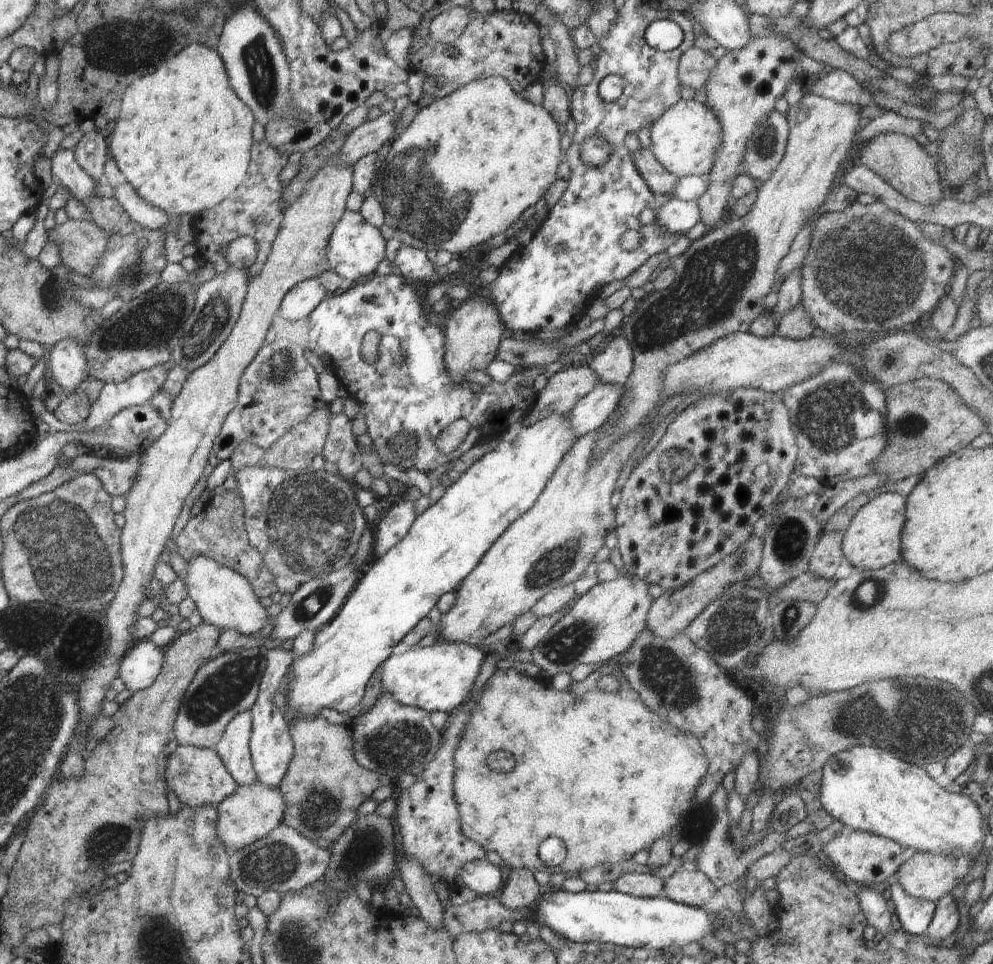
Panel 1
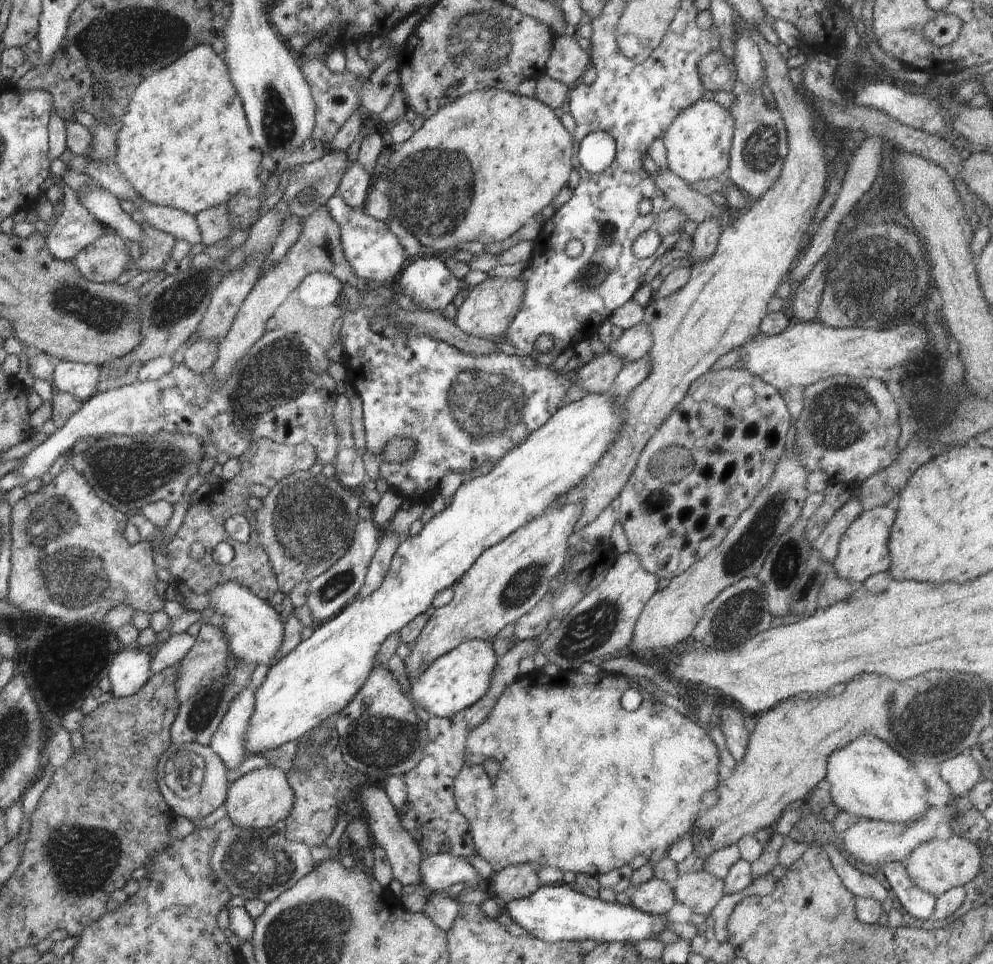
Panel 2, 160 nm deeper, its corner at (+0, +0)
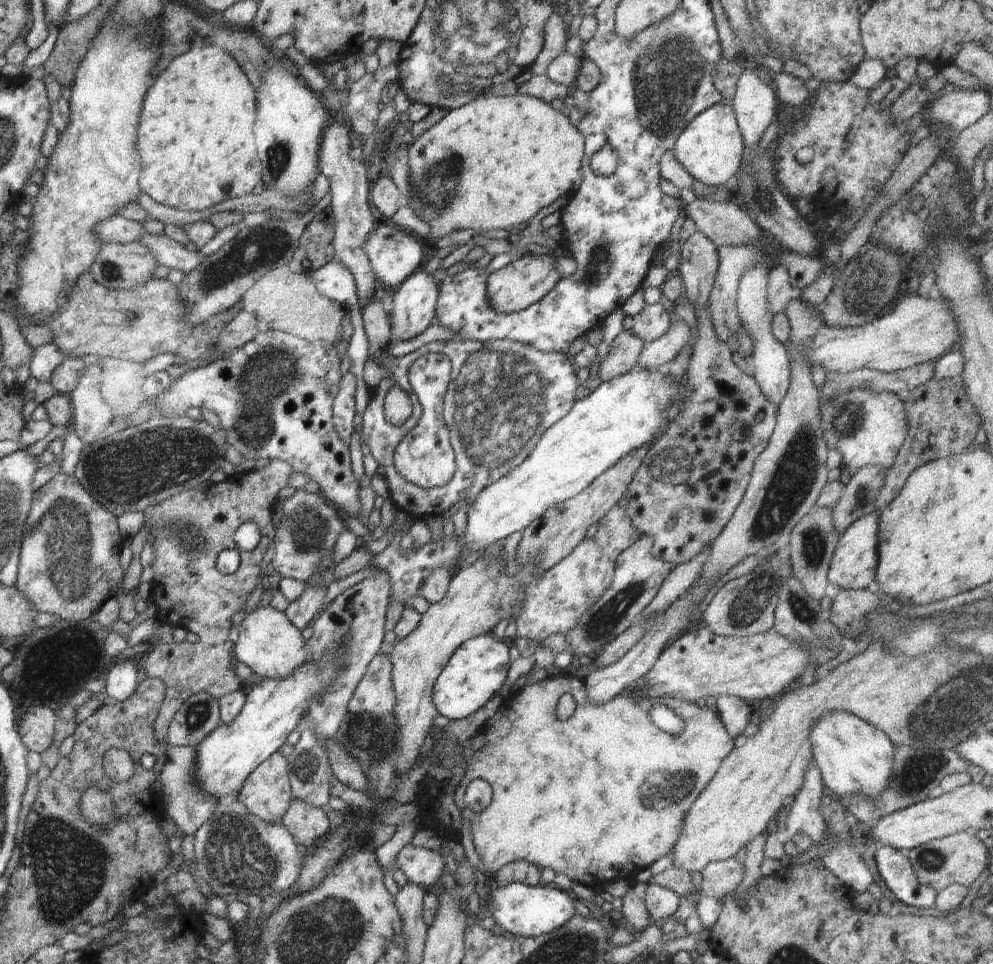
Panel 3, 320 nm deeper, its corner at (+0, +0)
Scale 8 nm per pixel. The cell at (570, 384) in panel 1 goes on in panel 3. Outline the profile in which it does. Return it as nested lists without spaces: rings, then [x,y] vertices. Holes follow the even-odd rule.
[[[622,331],[612,342],[610,352],[600,364],[598,378],[602,382],[610,382],[618,376],[631,372],[640,358],[640,352],[645,344],[630,331]]]

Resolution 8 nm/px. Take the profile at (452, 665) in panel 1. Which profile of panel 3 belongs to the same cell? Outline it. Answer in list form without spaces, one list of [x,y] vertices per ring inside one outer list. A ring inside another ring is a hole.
[[[493,633],[484,634],[462,644],[444,666],[432,690],[432,702],[438,714],[461,720],[477,712],[500,688],[508,677],[511,666],[510,643],[498,640]]]

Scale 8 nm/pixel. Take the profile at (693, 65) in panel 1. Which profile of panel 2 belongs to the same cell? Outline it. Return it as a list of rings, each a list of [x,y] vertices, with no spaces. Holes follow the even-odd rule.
[[[719,51],[708,52],[702,60],[698,60],[698,72],[702,88],[707,91],[731,92],[736,82],[735,65]]]

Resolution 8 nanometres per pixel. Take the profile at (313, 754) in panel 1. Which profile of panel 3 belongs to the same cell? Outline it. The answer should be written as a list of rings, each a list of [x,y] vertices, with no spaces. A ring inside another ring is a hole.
[[[296,798],[279,823],[292,834],[296,844],[305,847],[312,846],[316,840],[320,840],[331,827],[326,810]]]

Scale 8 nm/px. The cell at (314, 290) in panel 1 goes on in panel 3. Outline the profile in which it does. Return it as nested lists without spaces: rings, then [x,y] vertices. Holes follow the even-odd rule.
[[[335,260],[320,266],[312,278],[318,294],[343,308],[349,309],[359,303],[354,278],[342,262]]]

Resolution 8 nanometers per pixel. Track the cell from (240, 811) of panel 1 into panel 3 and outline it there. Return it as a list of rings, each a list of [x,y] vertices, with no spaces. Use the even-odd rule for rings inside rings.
[[[280,752],[254,770],[238,792],[246,812],[264,822],[280,821],[292,802],[286,757]]]

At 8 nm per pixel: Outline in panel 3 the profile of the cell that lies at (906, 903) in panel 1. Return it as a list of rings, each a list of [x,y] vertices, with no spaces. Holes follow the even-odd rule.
[[[877,845],[877,849],[878,871],[898,901],[907,906],[934,911],[936,893],[916,880],[906,856],[890,846]]]

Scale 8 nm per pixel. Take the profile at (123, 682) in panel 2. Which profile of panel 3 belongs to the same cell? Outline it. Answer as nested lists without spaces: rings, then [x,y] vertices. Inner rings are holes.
[[[131,659],[116,663],[108,670],[106,678],[106,693],[112,701],[123,702],[128,700],[138,687],[140,665],[134,664]]]

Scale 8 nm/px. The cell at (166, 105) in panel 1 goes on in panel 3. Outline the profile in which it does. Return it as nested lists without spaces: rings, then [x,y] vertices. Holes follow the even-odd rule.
[[[202,44],[172,60],[148,88],[138,124],[136,150],[140,160],[138,188],[157,204],[184,212],[206,211],[220,202],[247,196],[261,184],[262,168],[252,128],[256,122],[256,91],[236,60],[214,44]]]

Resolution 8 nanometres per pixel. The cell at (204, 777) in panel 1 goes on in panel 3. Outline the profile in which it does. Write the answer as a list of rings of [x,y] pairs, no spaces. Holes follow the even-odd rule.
[[[167,744],[166,763],[160,774],[162,809],[174,820],[176,827],[184,832],[184,836],[194,835],[198,828],[207,822],[209,817],[212,817],[219,802],[214,796],[210,796],[203,787],[200,788],[196,784],[194,762],[196,762],[198,748],[196,746],[176,747]]]

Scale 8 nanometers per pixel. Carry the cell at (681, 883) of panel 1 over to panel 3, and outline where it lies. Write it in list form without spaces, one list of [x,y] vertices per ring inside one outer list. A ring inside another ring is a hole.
[[[736,857],[708,864],[696,879],[702,895],[722,899],[732,895],[744,880],[745,866]]]

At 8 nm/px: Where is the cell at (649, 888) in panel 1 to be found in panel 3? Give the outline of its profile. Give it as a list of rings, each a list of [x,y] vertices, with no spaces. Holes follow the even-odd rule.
[[[650,884],[646,888],[645,906],[651,920],[663,923],[678,910],[680,897],[668,888]]]

